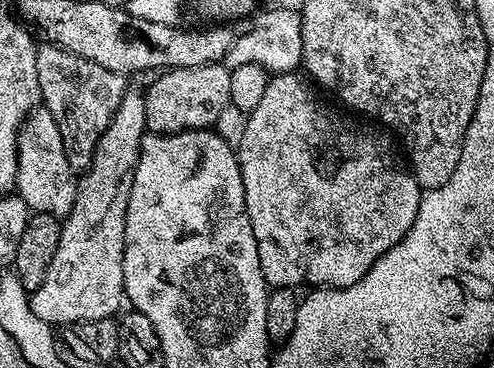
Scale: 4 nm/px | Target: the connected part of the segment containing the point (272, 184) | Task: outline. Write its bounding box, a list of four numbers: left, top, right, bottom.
[236,74,424,289]

